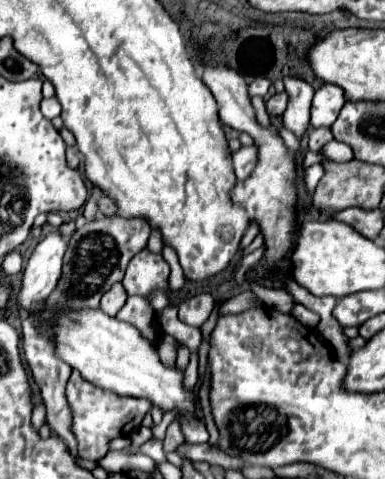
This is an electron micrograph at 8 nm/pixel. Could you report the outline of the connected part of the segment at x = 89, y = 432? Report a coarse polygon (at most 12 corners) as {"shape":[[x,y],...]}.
{"shape":[[73,370],[67,402],[79,456],[99,460],[151,408]]}

